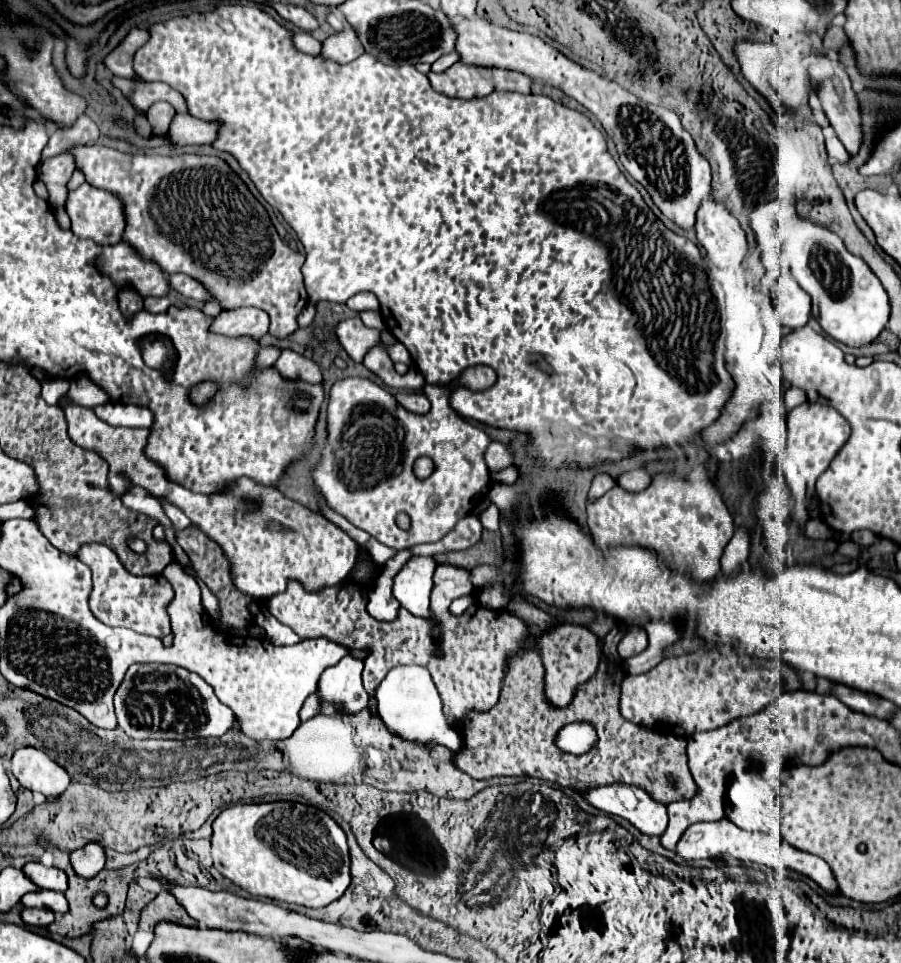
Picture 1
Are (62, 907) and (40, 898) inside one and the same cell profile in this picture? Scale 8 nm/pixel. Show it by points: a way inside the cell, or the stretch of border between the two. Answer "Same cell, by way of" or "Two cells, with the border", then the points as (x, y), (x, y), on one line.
Same cell, by way of (60, 904)

